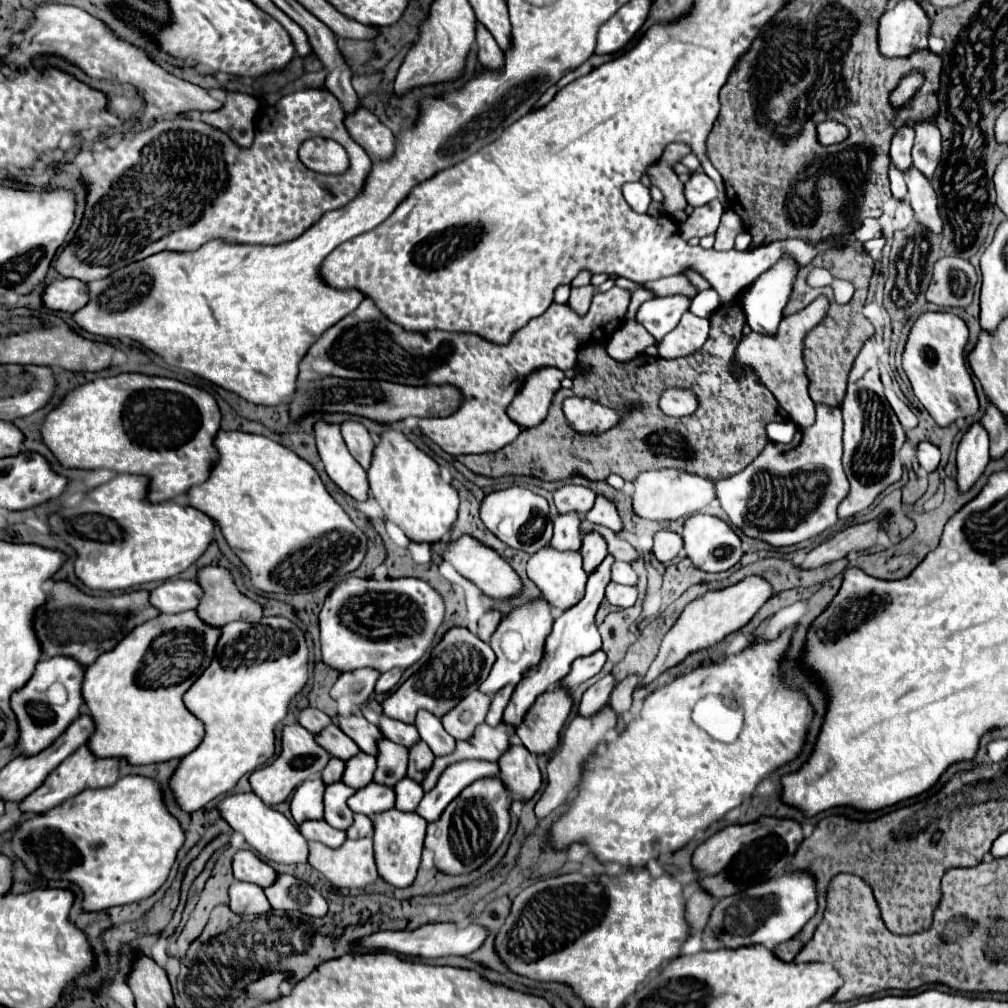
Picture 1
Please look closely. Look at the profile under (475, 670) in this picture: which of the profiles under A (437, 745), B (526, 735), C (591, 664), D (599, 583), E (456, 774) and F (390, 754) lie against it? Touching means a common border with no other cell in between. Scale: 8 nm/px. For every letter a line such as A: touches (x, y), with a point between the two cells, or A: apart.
A: touches (428, 712)
B: apart
C: apart
D: apart
E: apart
F: apart

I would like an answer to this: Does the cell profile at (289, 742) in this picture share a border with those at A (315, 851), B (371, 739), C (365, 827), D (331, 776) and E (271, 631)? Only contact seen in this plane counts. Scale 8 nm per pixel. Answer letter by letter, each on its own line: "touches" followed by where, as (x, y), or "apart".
A: apart
B: apart
C: apart
D: touches (325, 766)
E: touches (261, 766)

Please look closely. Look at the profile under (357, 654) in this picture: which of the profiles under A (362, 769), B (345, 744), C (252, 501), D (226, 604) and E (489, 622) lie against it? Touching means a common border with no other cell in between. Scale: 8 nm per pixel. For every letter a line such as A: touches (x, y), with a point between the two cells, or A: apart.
A: apart
B: apart
C: touches (343, 578)
D: apart
E: apart

